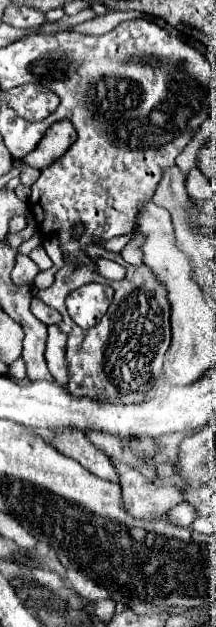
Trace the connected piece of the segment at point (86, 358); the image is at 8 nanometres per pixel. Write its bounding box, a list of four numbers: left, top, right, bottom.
[36,259,170,403]

